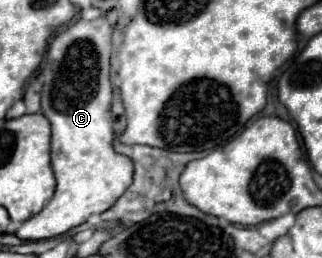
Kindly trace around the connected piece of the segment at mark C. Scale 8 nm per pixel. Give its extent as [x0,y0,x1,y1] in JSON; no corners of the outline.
[16,16,134,240]

